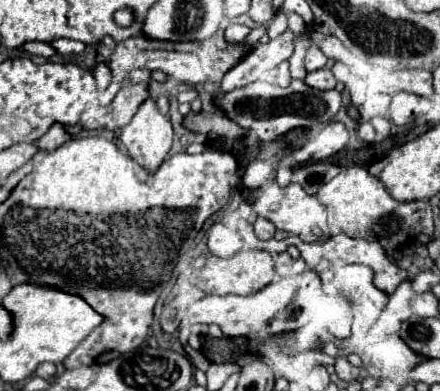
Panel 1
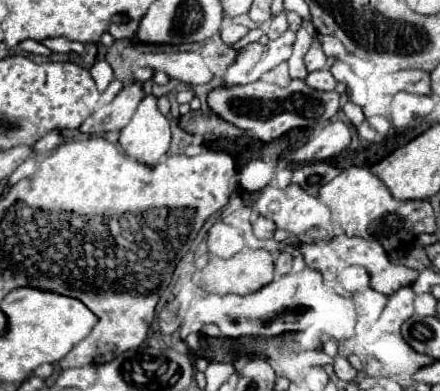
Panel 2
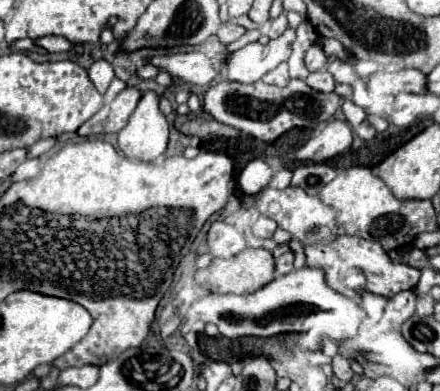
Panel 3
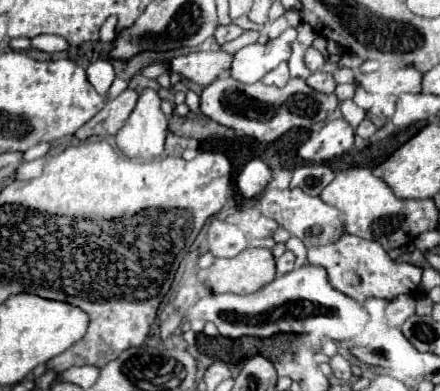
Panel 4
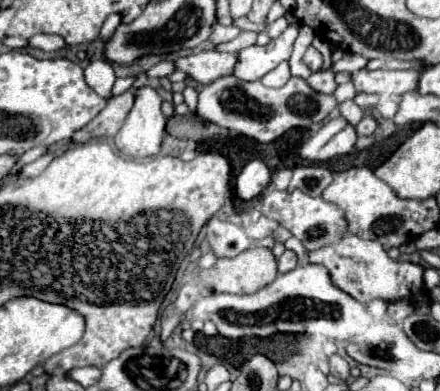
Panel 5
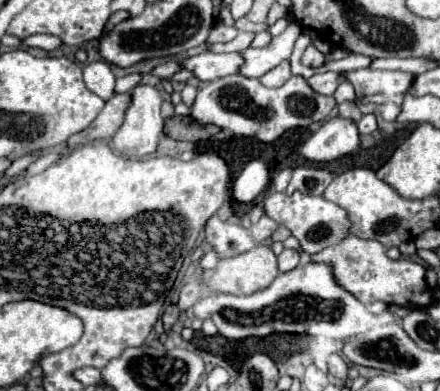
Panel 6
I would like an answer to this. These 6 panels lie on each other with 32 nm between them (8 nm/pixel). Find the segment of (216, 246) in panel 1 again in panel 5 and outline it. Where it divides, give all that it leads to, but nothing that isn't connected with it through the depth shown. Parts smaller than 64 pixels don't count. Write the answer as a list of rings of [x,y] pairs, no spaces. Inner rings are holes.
[[[216,216],[208,220],[206,240],[218,258],[232,258],[250,248],[250,238],[240,226],[218,220]]]

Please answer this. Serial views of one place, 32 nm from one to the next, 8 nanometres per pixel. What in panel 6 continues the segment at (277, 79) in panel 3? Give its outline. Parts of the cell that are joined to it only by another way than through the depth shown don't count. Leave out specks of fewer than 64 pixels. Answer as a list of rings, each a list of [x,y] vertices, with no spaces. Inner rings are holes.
[[[282,62],[280,66],[276,66],[276,68],[272,68],[268,74],[264,74],[264,76],[260,78],[260,82],[262,82],[264,86],[278,88],[278,86],[284,84],[290,76],[292,76],[292,74],[290,74],[290,64],[288,64],[288,62]]]

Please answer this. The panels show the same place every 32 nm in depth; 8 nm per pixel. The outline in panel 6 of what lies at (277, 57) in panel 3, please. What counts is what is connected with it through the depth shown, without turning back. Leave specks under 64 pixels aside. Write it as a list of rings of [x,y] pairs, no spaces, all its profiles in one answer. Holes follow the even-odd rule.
[[[290,22],[288,28],[272,38],[272,42],[264,48],[246,48],[242,50],[242,60],[244,64],[240,66],[238,74],[240,76],[248,76],[248,78],[260,78],[264,76],[268,70],[272,70],[274,66],[278,66],[280,62],[288,60],[292,54],[292,46],[300,34],[302,26],[296,22]]]

